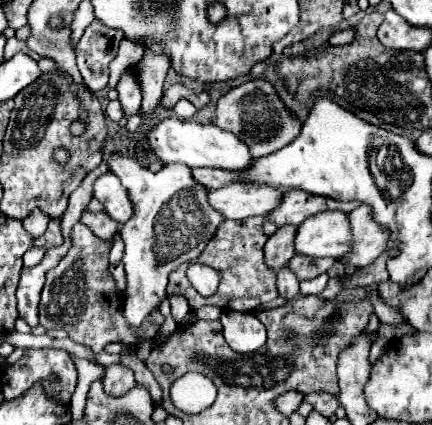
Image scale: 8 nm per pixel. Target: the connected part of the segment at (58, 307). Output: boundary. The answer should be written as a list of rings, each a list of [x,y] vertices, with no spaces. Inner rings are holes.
[[[76,223],[72,229],[72,247],[66,257],[48,271],[46,285],[40,301],[40,325],[46,329],[64,329],[76,343],[88,345],[94,353],[102,351],[108,343],[120,341],[124,345],[136,345],[142,338],[152,339],[164,323],[160,311],[152,313],[137,329],[132,329],[124,319],[124,305],[116,291],[116,279],[108,271],[110,241],[96,237],[86,225]]]

